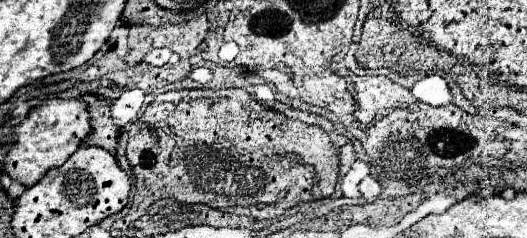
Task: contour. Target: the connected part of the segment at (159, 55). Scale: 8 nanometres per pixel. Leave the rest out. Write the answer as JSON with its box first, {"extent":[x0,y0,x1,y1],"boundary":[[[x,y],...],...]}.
{"extent":[144,49,170,67],"boundary":[[[154,49],[150,51],[146,57],[144,57],[144,63],[150,63],[150,65],[156,65],[156,67],[164,67],[168,61],[170,61],[170,49]]]}

